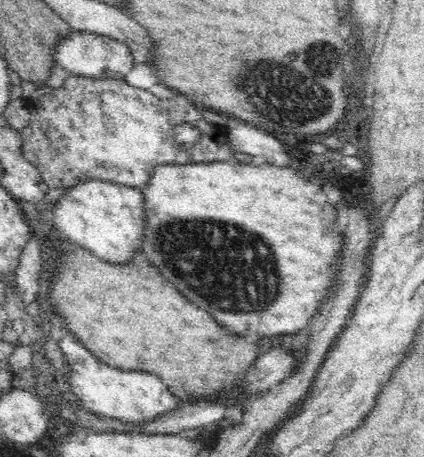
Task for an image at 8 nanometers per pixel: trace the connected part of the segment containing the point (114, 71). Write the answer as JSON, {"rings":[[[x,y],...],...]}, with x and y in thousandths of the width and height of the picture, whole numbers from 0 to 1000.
{"rings":[[[208,68],[167,70],[125,109],[125,129],[142,149],[172,164],[215,171],[297,171],[318,136],[307,103],[255,79]]]}

